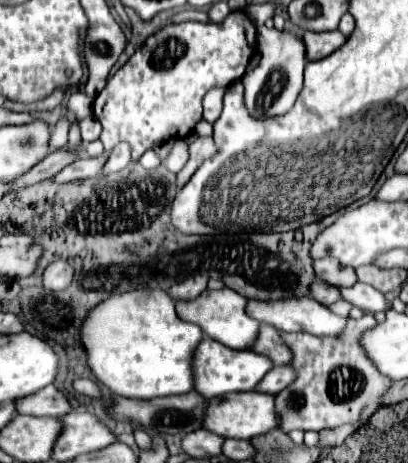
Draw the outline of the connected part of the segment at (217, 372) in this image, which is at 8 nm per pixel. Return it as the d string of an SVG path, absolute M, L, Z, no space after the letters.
M205 337L203 343L199 343L199 351L195 351L195 391L207 395L207 399L221 397L235 391L253 391L255 385L263 379L263 375L271 367L273 363L265 355L259 355L249 349L235 351Z

